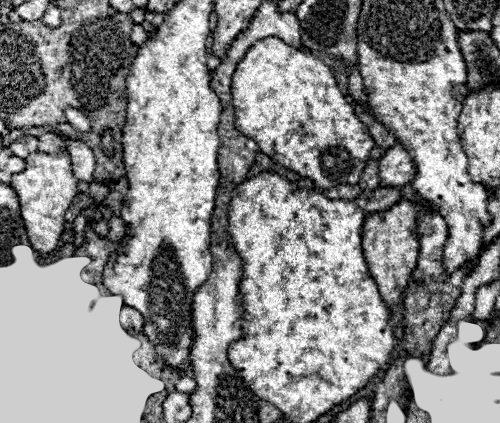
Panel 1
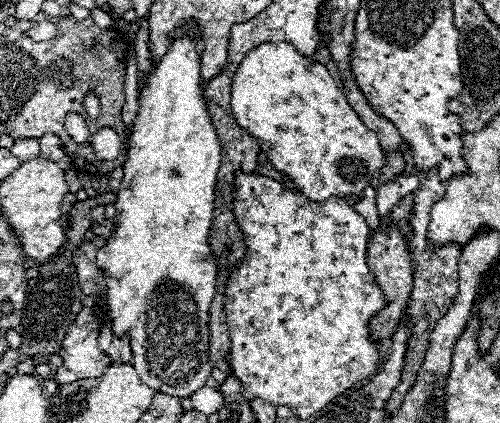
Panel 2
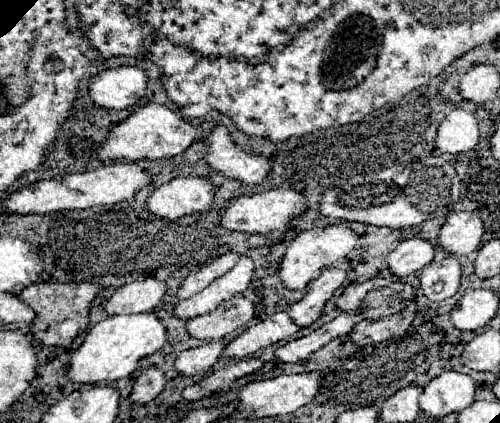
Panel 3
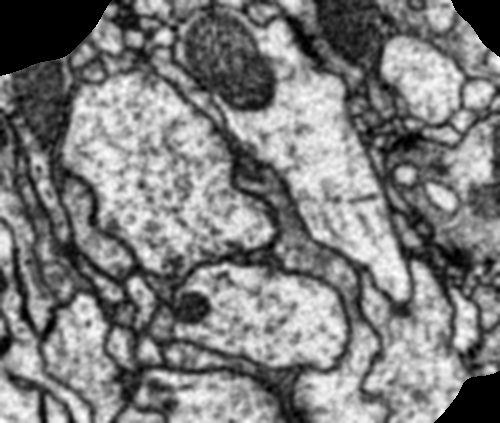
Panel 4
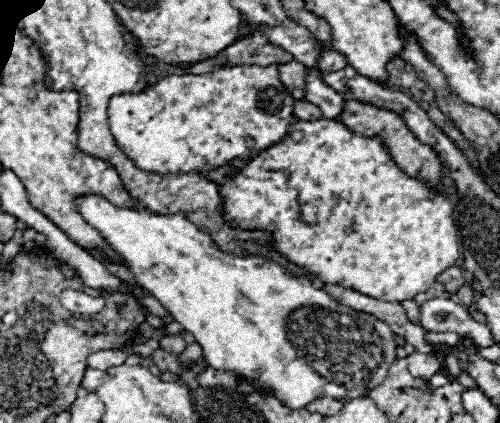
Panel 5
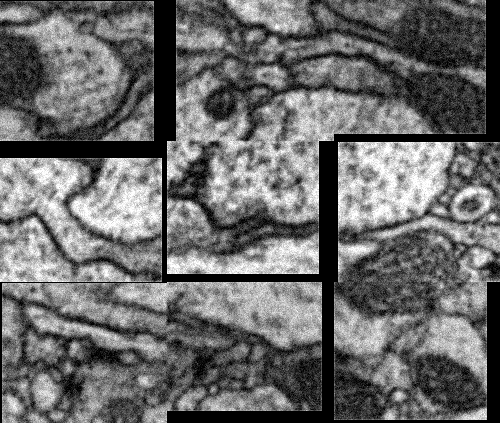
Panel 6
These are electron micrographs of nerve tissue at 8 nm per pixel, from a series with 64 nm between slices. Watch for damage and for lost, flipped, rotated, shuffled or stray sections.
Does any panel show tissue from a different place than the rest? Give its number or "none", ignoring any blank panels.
3

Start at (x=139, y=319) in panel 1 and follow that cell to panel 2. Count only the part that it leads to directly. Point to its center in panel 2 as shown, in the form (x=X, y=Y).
(x=119, y=349)

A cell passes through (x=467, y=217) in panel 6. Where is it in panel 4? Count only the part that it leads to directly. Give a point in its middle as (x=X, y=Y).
(x=104, y=34)

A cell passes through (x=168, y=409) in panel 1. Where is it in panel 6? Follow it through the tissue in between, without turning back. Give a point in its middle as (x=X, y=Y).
(x=482, y=256)

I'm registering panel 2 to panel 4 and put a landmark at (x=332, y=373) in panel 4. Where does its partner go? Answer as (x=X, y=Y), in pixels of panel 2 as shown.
(x=286, y=34)

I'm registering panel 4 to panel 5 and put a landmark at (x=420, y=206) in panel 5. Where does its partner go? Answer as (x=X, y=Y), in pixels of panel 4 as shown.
(x=91, y=150)

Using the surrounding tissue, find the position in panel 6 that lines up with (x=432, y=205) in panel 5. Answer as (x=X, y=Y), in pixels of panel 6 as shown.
(x=388, y=105)

